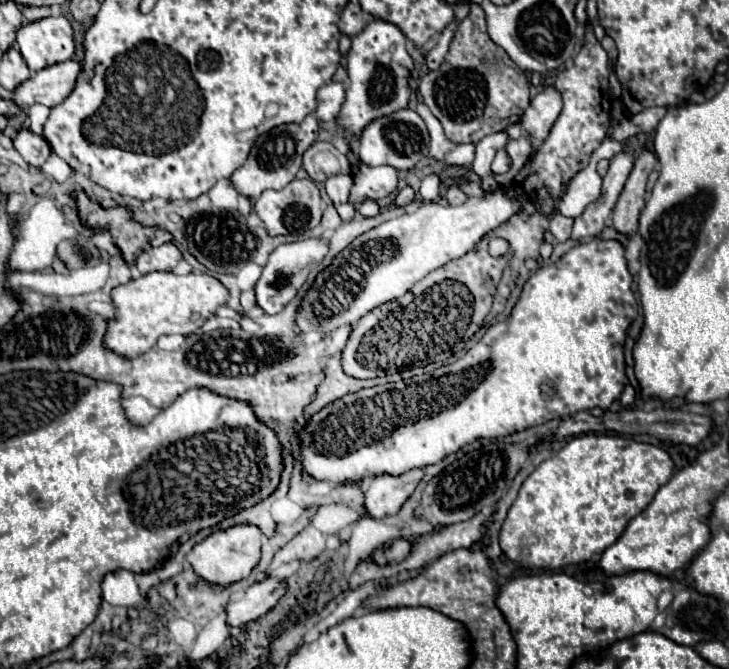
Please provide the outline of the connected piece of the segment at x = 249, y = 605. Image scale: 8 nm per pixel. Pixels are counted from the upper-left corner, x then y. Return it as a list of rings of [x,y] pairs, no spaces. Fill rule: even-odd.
[[[264,577],[262,581],[256,581],[246,589],[240,601],[228,603],[226,607],[228,623],[238,627],[262,617],[280,601],[280,597],[286,593],[286,587],[288,587],[286,581],[276,577]]]

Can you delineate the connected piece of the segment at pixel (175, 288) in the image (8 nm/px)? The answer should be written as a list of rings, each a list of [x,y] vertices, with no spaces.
[[[152,271],[142,275],[140,279],[128,281],[126,285],[118,285],[112,291],[114,307],[118,309],[118,317],[110,321],[106,333],[106,347],[124,357],[138,357],[154,347],[160,335],[190,335],[198,331],[216,309],[226,305],[230,299],[230,291],[208,273],[188,273],[174,275],[172,271]]]

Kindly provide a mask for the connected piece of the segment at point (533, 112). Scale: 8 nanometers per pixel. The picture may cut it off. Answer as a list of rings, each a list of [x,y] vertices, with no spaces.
[[[546,87],[542,93],[532,97],[520,121],[524,131],[532,139],[532,151],[536,151],[546,141],[560,113],[562,113],[562,97],[554,87]]]

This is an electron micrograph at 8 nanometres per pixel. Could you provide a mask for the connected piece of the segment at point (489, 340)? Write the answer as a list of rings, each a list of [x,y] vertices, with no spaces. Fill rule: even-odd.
[[[592,237],[584,243],[578,243],[576,247],[572,247],[568,253],[564,253],[558,261],[554,261],[552,265],[544,265],[540,269],[536,269],[530,279],[524,283],[522,293],[518,303],[512,307],[512,313],[506,321],[496,323],[492,327],[486,329],[484,337],[472,347],[468,349],[468,353],[464,357],[460,357],[456,363],[452,365],[444,365],[432,373],[420,375],[420,377],[412,377],[406,381],[398,381],[398,383],[386,383],[386,385],[378,385],[378,387],[370,387],[370,389],[360,389],[352,395],[346,395],[338,401],[334,401],[332,405],[324,407],[320,413],[316,413],[312,417],[312,421],[306,425],[306,429],[300,433],[302,437],[302,455],[304,455],[304,467],[306,473],[318,481],[326,479],[326,481],[338,481],[338,483],[348,483],[348,481],[358,481],[358,479],[366,479],[368,475],[378,475],[378,473],[390,473],[390,475],[400,475],[404,471],[410,471],[414,467],[426,467],[432,463],[442,461],[446,455],[456,453],[460,447],[464,447],[466,443],[472,443],[476,439],[482,437],[504,437],[504,435],[512,435],[516,431],[524,431],[528,427],[536,427],[542,425],[546,421],[552,421],[556,417],[564,417],[564,415],[572,415],[584,409],[608,409],[624,391],[624,387],[628,385],[628,377],[626,377],[626,363],[624,363],[624,343],[626,343],[626,331],[632,325],[634,317],[638,315],[638,301],[632,293],[632,273],[628,271],[628,259],[626,259],[626,251],[624,245],[616,239],[602,239],[602,237]]]

